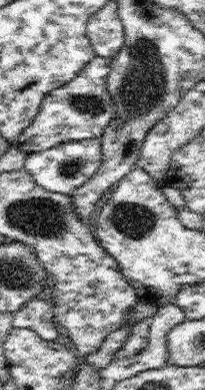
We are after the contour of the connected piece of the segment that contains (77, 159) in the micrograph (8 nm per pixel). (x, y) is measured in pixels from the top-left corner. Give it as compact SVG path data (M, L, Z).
M89 139L63 142L49 149L30 153L25 160L25 169L32 175L34 182L42 186L42 189L73 197L76 190L93 177L101 164L101 141Z

